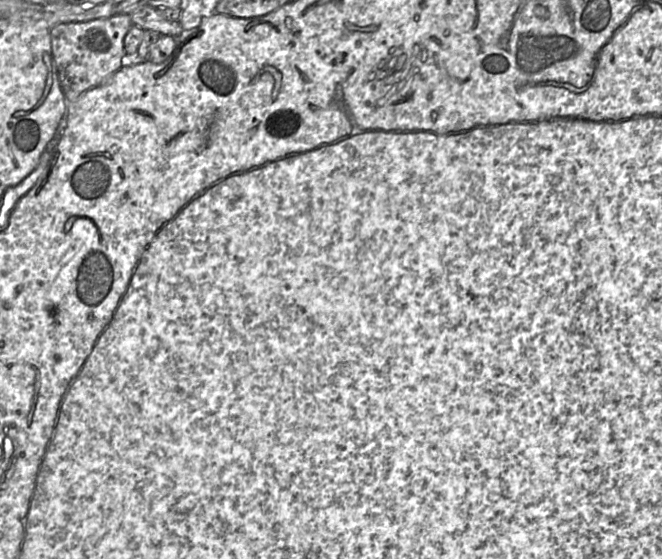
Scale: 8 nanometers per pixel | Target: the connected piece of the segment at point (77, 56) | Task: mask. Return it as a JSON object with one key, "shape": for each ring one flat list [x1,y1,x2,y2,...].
{"shape":[[128,14,87,22,60,23,50,29,53,59,67,102,101,85,127,62,124,38,133,23]]}

